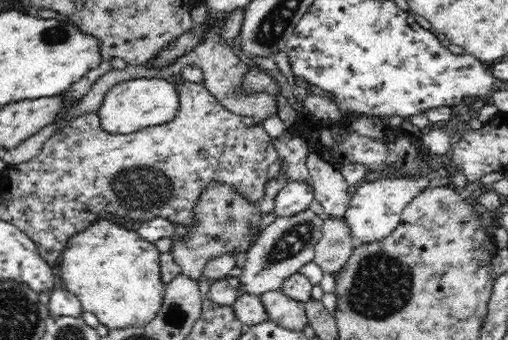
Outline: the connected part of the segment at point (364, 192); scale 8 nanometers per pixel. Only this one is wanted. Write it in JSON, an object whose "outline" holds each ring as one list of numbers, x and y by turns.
{"outline":[[394,176,362,183,352,195,342,219,357,244,372,244,392,234,401,220,402,211,424,190,430,188,425,177,397,179]]}

